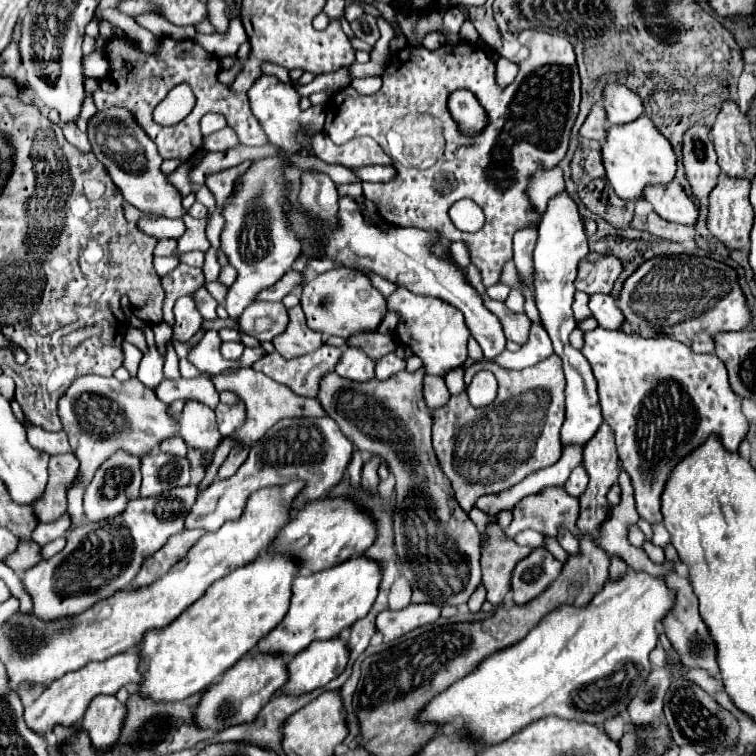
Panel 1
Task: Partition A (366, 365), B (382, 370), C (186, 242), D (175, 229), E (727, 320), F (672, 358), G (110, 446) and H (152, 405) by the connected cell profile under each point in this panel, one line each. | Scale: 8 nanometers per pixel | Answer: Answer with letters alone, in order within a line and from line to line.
A
B
C
D
E
F
G H

